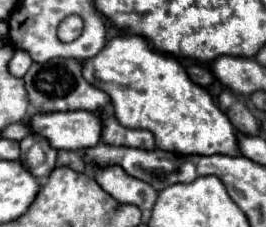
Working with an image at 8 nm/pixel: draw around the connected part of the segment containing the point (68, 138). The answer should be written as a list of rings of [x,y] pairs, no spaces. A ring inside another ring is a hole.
[[[75,110],[57,114],[35,114],[31,132],[39,132],[57,150],[83,150],[97,146],[103,134],[103,120],[95,112]]]

